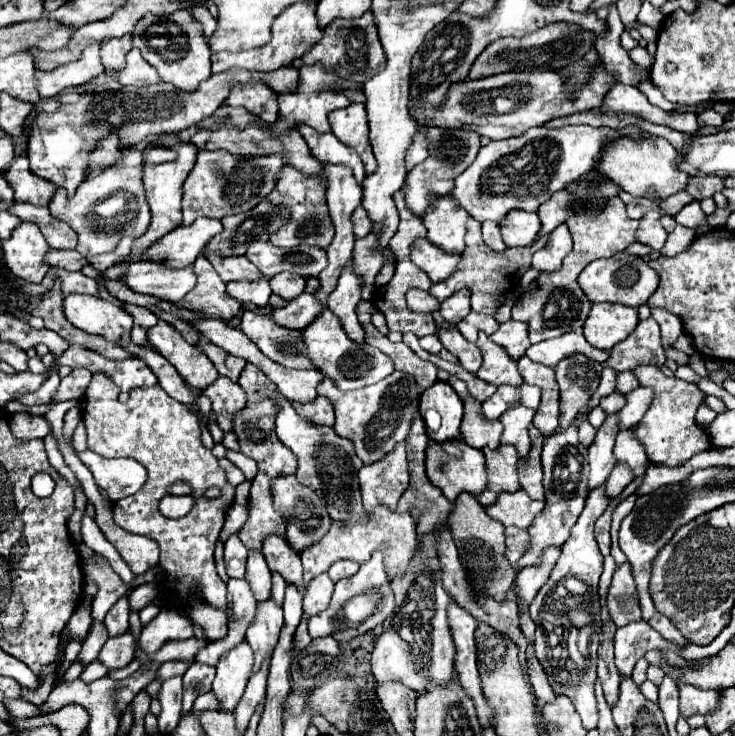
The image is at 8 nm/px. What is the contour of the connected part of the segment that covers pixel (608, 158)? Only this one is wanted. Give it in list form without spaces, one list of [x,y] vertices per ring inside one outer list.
[[[664,138],[644,140],[644,144],[636,144],[634,140],[620,140],[620,144],[612,144],[608,152],[604,152],[604,160],[600,160],[600,172],[606,174],[610,180],[616,180],[620,188],[632,196],[646,198],[648,194],[664,200],[672,194],[678,194],[688,184],[688,174],[678,168],[684,162],[684,156],[676,152],[676,148]]]

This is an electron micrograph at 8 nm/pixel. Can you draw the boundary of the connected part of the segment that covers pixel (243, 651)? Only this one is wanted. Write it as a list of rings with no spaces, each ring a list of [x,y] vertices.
[[[248,642],[232,648],[226,656],[220,658],[220,664],[216,666],[216,678],[212,682],[212,692],[220,702],[220,712],[234,712],[250,678],[250,668],[252,650],[248,648]]]

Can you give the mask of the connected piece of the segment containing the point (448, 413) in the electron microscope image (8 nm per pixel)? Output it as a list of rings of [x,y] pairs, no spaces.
[[[436,382],[420,396],[420,414],[424,416],[430,408],[442,416],[442,426],[438,432],[428,432],[428,438],[438,444],[442,444],[444,440],[460,440],[464,408],[458,394],[452,392],[452,388],[446,382]]]

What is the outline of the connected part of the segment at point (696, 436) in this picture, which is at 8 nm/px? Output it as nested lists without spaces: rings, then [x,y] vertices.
[[[640,364],[632,370],[632,374],[640,382],[640,386],[654,390],[654,398],[650,402],[648,412],[632,428],[636,438],[644,446],[650,464],[658,464],[658,466],[666,466],[666,468],[678,468],[684,462],[688,462],[694,454],[712,448],[712,442],[710,442],[706,430],[694,418],[696,410],[704,400],[704,394],[700,390],[696,390],[692,384],[682,382],[678,378],[664,376],[658,366]]]

